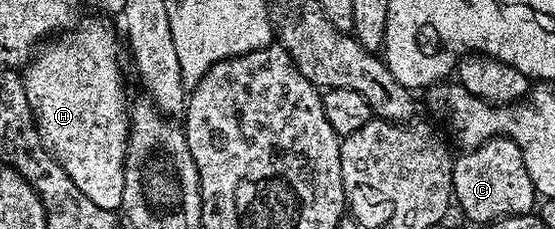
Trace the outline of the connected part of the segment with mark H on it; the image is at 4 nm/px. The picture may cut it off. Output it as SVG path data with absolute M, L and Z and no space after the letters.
M85 20L47 39L35 51L30 63L25 65L22 85L28 106L34 112L42 145L50 150L50 155L58 161L68 178L76 182L80 194L96 202L96 206L117 213L124 198L124 158L130 137L128 99L122 85L122 68L118 65L120 36L102 20Z

